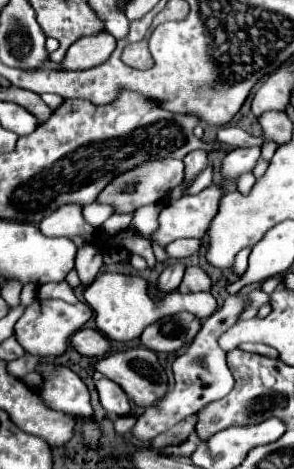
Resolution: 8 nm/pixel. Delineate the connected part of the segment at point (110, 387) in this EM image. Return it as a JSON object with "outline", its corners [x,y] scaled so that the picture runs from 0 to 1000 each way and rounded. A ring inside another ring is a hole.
{"outline":[[[344,806],[323,814],[344,861],[364,878],[398,883],[398,887],[425,887],[446,878],[446,853],[432,849],[432,840],[412,832],[412,823],[398,823],[384,810],[371,806]]]}

